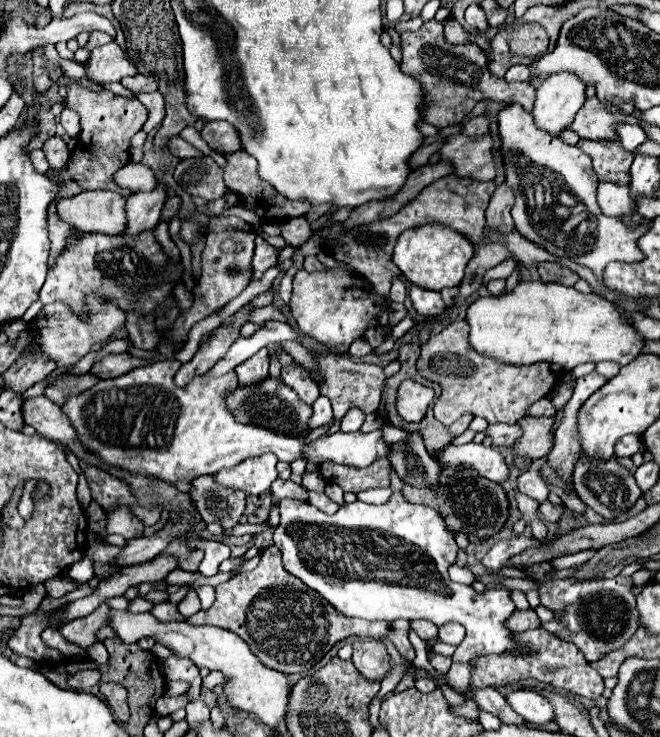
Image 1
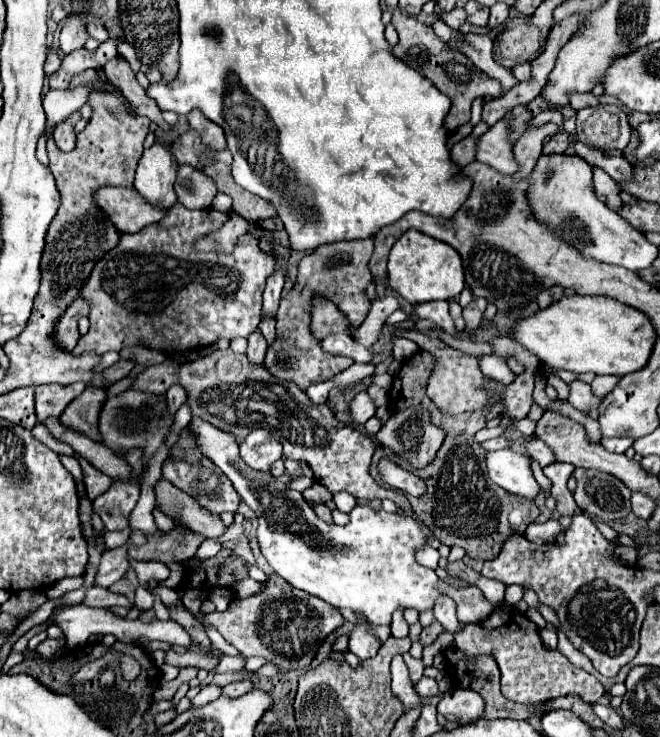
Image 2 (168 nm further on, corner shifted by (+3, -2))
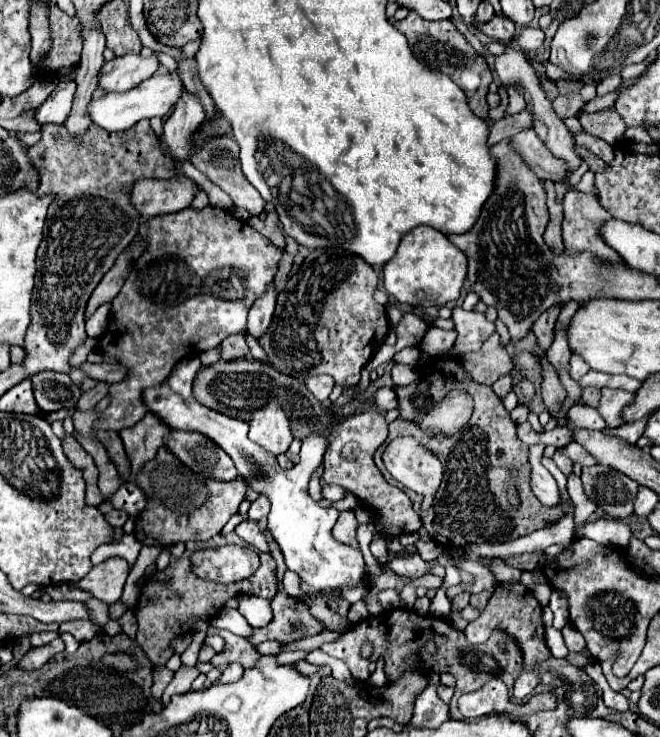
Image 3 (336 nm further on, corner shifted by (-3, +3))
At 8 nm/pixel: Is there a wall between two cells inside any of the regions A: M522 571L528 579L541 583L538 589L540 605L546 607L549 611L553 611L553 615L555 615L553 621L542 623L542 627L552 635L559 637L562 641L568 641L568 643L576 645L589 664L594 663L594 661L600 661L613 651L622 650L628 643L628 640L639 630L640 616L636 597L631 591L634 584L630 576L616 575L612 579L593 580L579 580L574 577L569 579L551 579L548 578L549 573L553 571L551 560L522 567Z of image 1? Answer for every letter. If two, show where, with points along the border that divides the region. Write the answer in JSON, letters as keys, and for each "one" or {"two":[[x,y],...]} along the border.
{"A":"one"}

